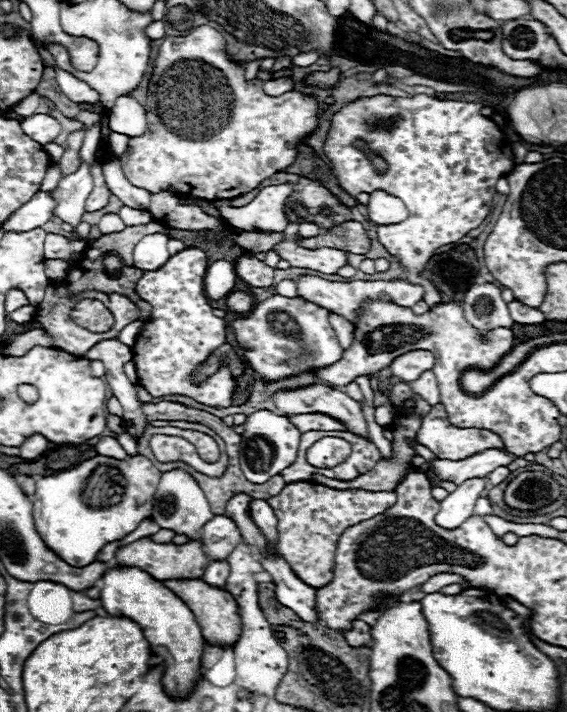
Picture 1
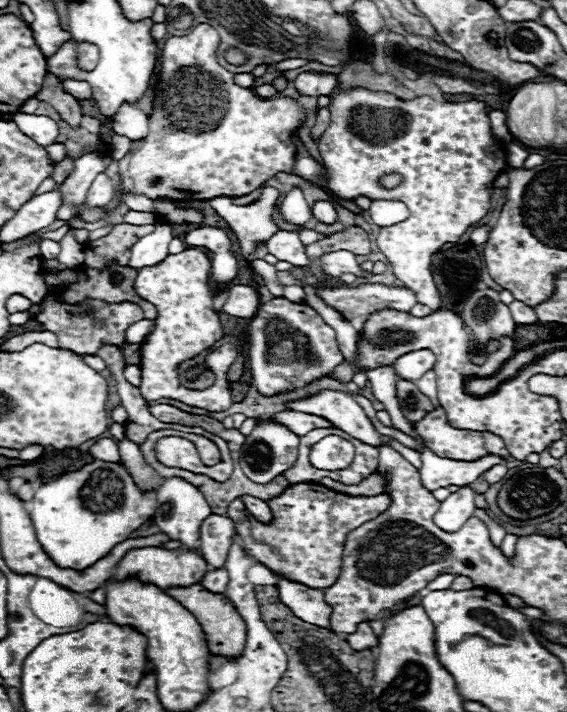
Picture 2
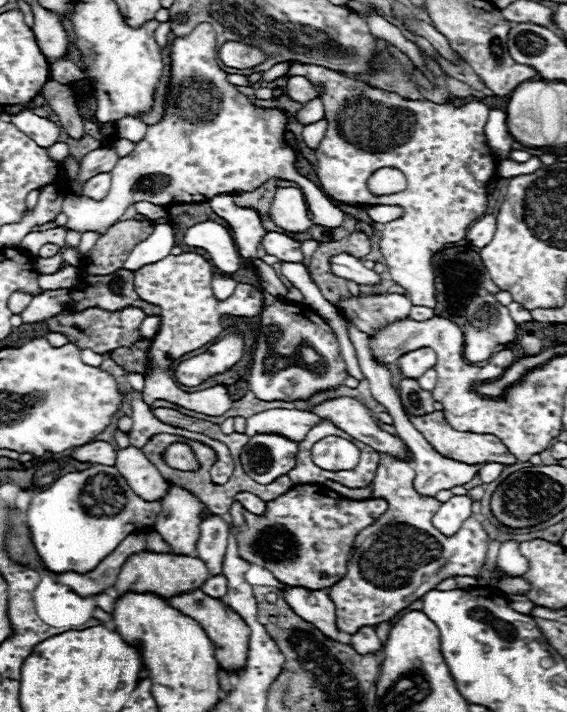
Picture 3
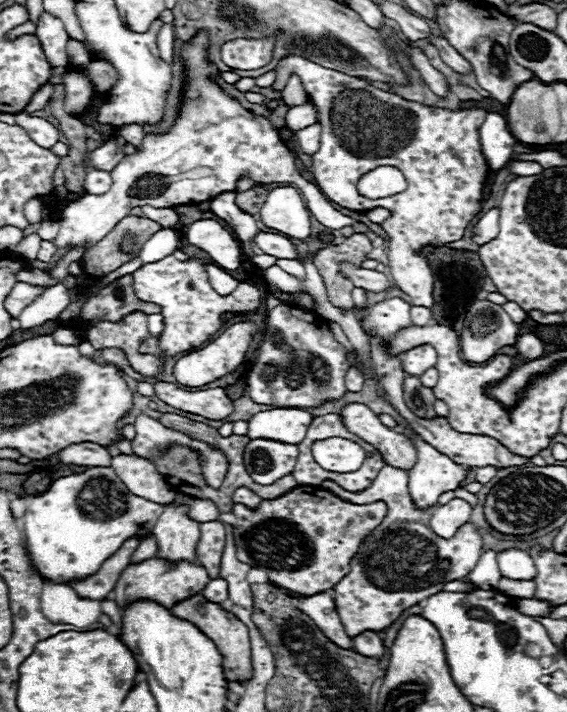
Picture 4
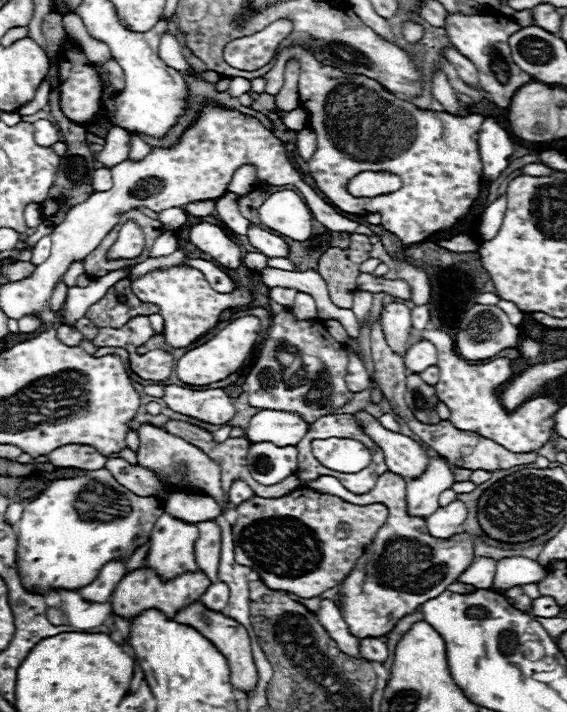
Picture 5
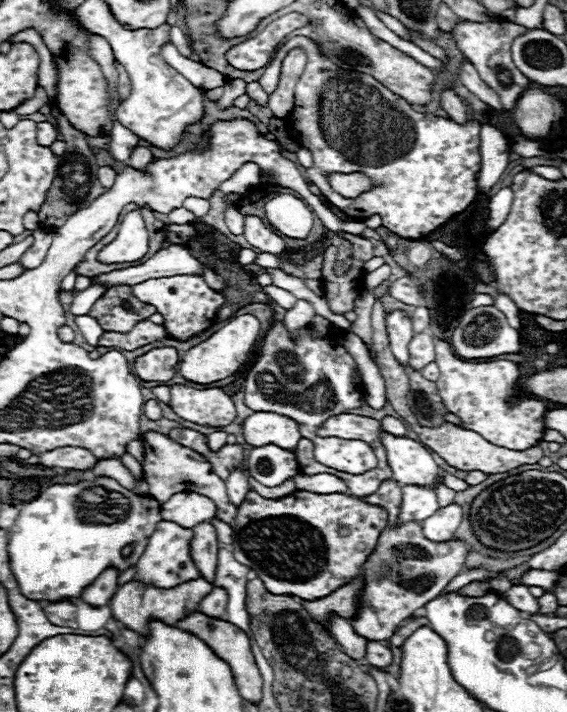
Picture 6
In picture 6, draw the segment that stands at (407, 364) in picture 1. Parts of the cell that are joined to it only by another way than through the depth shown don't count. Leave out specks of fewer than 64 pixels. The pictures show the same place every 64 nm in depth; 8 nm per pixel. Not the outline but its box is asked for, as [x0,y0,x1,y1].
[410,332,434,370]

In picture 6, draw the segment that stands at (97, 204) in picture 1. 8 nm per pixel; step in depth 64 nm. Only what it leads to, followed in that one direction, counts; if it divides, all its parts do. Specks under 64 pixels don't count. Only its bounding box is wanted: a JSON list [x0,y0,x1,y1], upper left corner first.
[96,166,116,188]

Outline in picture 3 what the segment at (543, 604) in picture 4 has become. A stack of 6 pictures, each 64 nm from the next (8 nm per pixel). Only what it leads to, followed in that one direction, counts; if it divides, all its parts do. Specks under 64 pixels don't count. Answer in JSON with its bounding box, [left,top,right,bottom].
[506,594,536,614]

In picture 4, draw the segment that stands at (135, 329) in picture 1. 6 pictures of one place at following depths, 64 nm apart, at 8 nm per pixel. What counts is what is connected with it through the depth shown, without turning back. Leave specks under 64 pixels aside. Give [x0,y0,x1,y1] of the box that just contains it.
[148,314,164,336]

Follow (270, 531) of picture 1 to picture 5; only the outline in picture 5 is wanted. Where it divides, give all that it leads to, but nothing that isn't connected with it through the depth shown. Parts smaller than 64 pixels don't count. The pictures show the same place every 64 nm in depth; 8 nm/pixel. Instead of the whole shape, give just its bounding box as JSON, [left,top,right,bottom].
[228,480,254,504]

